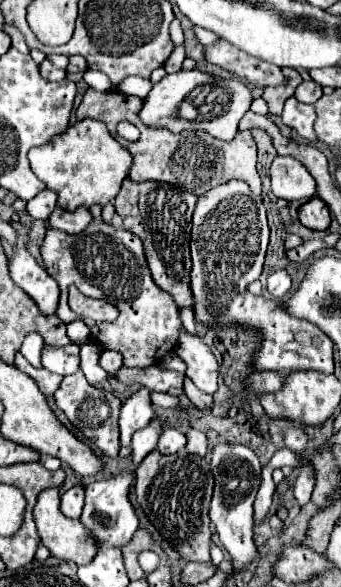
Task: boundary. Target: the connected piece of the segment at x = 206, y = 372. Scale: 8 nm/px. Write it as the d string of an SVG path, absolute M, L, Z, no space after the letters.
M180 328L180 338L174 352L186 362L186 376L206 394L218 390L218 364L208 346L192 336L186 328Z

